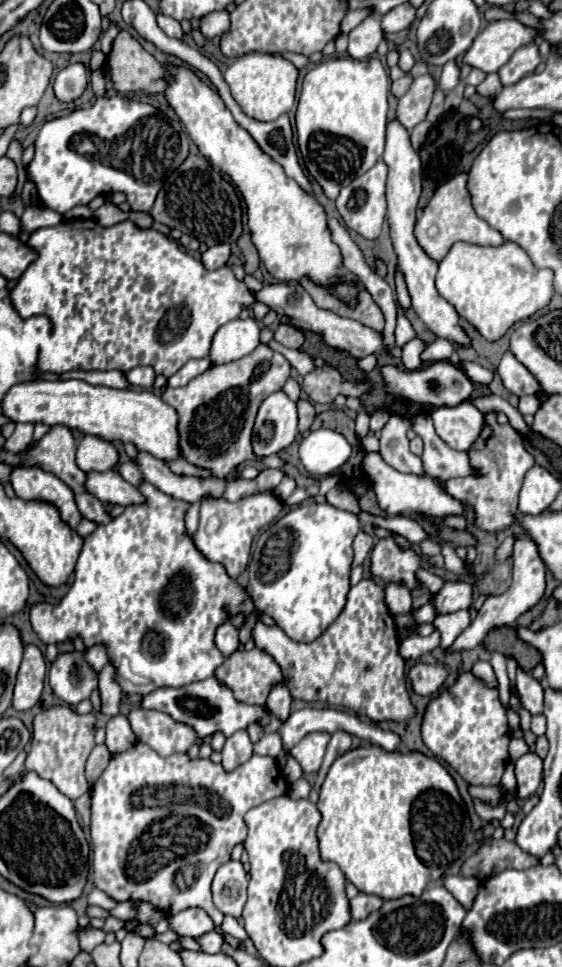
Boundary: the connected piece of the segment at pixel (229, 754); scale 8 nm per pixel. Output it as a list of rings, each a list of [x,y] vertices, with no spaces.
[[[238,730],[226,740],[222,748],[222,766],[226,770],[234,770],[238,764],[246,762],[250,756],[252,756],[252,740],[246,730]]]

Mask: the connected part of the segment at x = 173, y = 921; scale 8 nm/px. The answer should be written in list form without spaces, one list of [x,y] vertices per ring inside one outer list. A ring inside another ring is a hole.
[[[188,908],[188,910],[182,910],[168,918],[170,918],[168,920],[170,930],[174,930],[178,936],[198,940],[202,934],[214,930],[214,922],[210,920],[210,916],[206,912],[202,912],[202,908]]]

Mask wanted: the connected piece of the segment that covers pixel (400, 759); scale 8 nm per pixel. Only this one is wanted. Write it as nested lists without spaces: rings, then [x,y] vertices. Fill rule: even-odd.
[[[360,746],[360,748],[354,748],[342,756],[338,756],[334,760],[334,764],[330,766],[328,774],[326,774],[326,780],[320,788],[320,800],[318,800],[318,810],[322,814],[322,822],[318,826],[318,842],[320,842],[320,856],[322,860],[330,860],[330,862],[336,862],[340,866],[340,870],[344,872],[344,876],[364,894],[374,894],[374,896],[380,896],[380,898],[402,898],[406,894],[412,894],[412,896],[420,896],[424,892],[424,888],[432,882],[432,880],[438,880],[448,868],[450,864],[460,858],[468,846],[468,842],[472,840],[472,830],[470,830],[470,822],[468,822],[468,816],[466,816],[466,808],[464,808],[464,802],[458,794],[458,788],[454,784],[454,780],[450,778],[448,770],[436,760],[436,758],[428,758],[420,752],[388,752],[380,746]]]

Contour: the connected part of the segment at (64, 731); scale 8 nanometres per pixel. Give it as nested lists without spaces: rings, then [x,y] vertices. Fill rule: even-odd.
[[[68,704],[52,706],[34,716],[32,722],[32,748],[24,762],[24,770],[20,776],[28,772],[36,772],[40,778],[50,780],[56,788],[66,794],[70,800],[80,798],[88,790],[88,782],[84,778],[84,762],[94,748],[94,730],[96,730],[96,714],[78,714]]]

